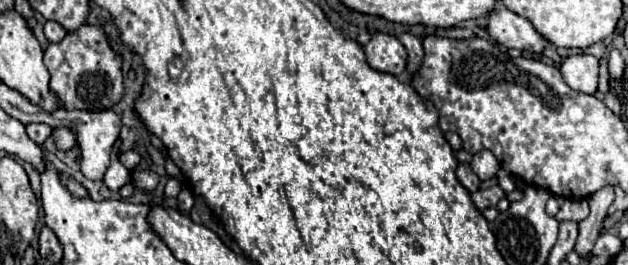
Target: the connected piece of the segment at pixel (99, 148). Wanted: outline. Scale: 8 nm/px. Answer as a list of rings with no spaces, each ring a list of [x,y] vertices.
[[[105,109],[99,113],[93,111],[57,111],[51,117],[53,125],[69,125],[77,131],[79,135],[79,147],[81,147],[81,173],[87,179],[103,179],[107,167],[109,167],[109,151],[119,137],[121,131],[121,119],[113,109]]]

